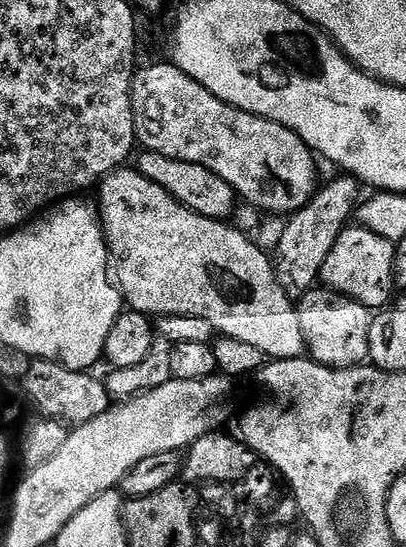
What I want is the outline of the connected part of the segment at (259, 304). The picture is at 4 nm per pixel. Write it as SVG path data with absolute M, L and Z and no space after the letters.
M122 167L113 173L107 174L105 180L101 182L99 188L96 190L96 193L97 201L95 200L95 205L99 210L101 229L105 233L105 246L109 249L111 273L115 278L117 288L121 290L124 304L132 312L152 315L154 318L170 317L171 315L195 315L199 319L207 319L207 323L211 323L214 330L220 336L239 339L243 343L251 343L251 347L257 347L269 359L286 361L292 357L302 356L306 352L303 331L299 327L299 315L297 314L295 301L287 296L283 287L280 285L270 254L268 252L265 254L247 234L240 233L240 231L245 231L242 231L240 228L237 228L238 230L232 229L232 224L226 223L224 220L205 218L203 215L189 210L183 203L174 199L163 187L159 187L158 183L153 183L151 179L145 178L143 174L139 173L133 167Z

